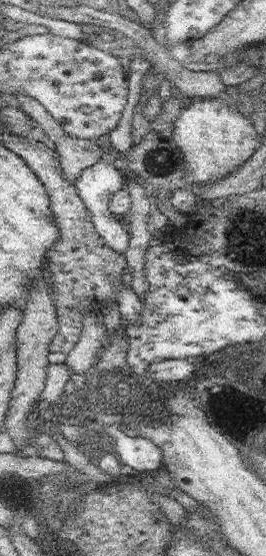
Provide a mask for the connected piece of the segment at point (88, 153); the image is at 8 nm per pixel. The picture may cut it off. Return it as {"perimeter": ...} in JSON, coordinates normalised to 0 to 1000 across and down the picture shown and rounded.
{"perimeter":[[[60,169],[60,180],[68,192],[98,201],[211,261],[233,309],[256,317],[256,324],[282,326],[316,302],[350,299],[380,284],[383,268],[361,261],[361,254],[263,246],[135,176]]]}

